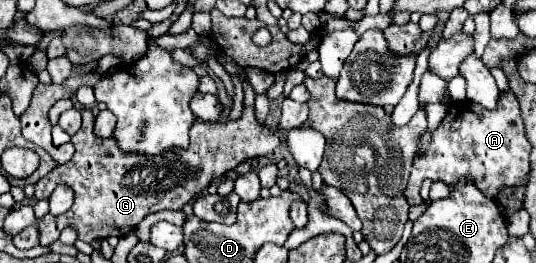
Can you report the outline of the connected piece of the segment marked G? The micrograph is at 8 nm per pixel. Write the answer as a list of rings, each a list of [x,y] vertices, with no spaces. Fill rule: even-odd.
[[[245,84],[245,110],[241,120],[227,120],[225,124],[211,122],[195,122],[191,128],[191,144],[189,150],[177,150],[171,160],[167,156],[159,156],[157,160],[149,160],[143,154],[121,154],[117,150],[117,142],[113,138],[99,138],[93,134],[93,114],[91,110],[83,110],[83,126],[71,138],[75,146],[75,156],[67,162],[51,170],[35,184],[35,198],[41,200],[49,196],[55,186],[67,184],[75,190],[75,202],[71,210],[63,216],[45,214],[37,220],[39,244],[53,244],[65,226],[73,226],[77,230],[77,238],[83,242],[103,240],[109,236],[125,236],[137,228],[137,224],[151,212],[159,210],[181,210],[195,194],[211,184],[211,180],[221,178],[227,170],[239,166],[243,160],[267,156],[281,144],[281,132],[299,128],[307,116],[307,104],[299,104],[291,98],[283,102],[281,122],[277,128],[259,124],[253,114],[255,92],[251,84]]]

